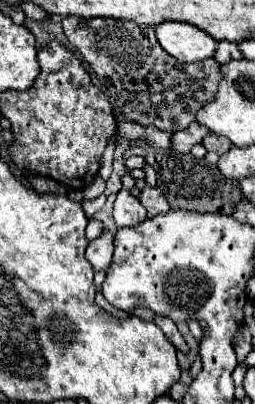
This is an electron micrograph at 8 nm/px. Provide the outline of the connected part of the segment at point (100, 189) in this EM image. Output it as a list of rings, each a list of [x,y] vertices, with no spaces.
[[[98,175],[98,177],[92,181],[92,185],[90,185],[88,189],[84,189],[84,197],[86,197],[86,199],[94,199],[94,197],[98,197],[98,195],[104,193],[104,187],[106,187],[106,181]]]

